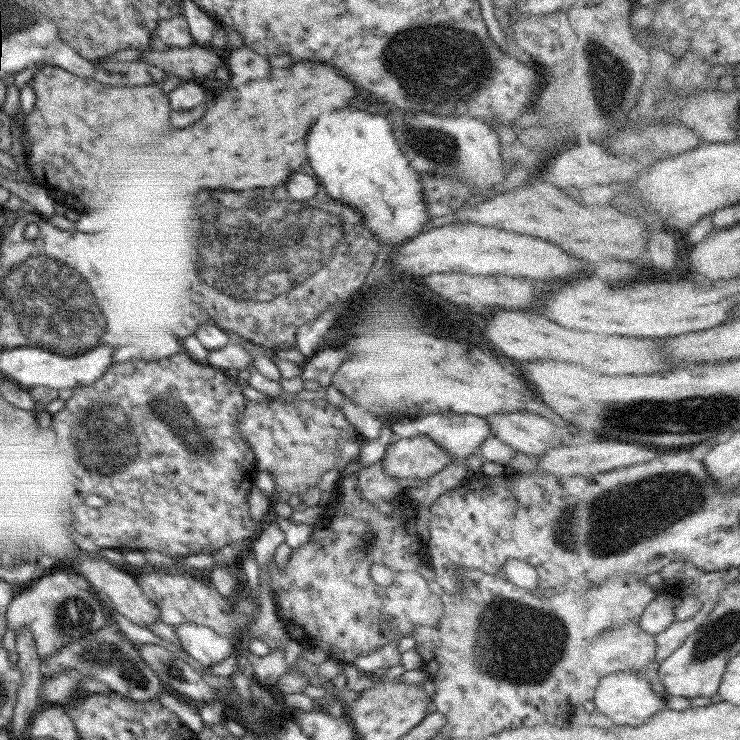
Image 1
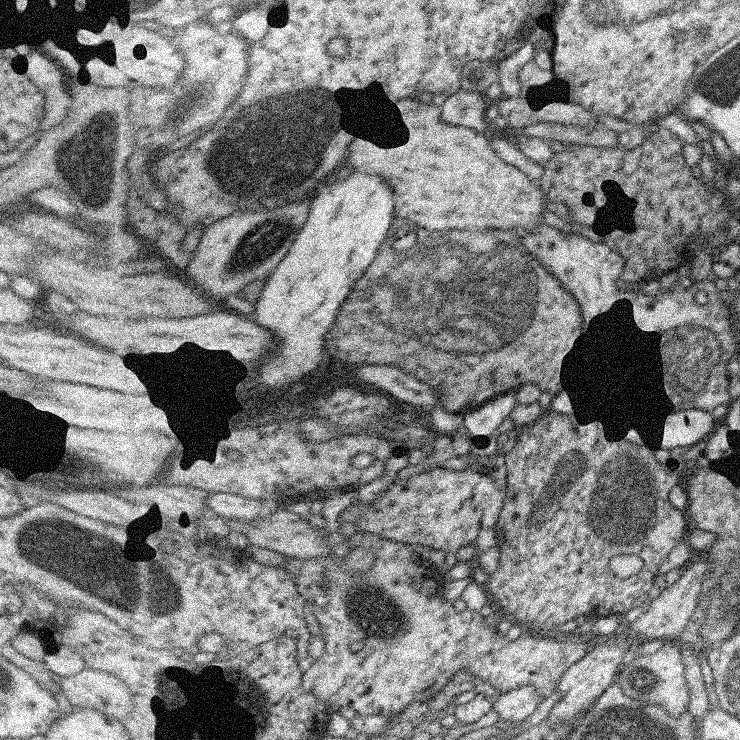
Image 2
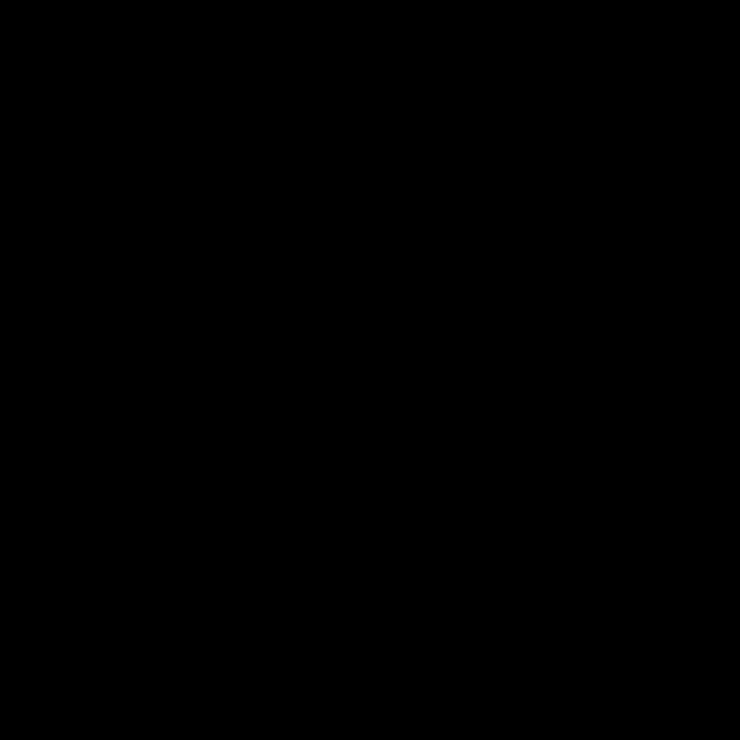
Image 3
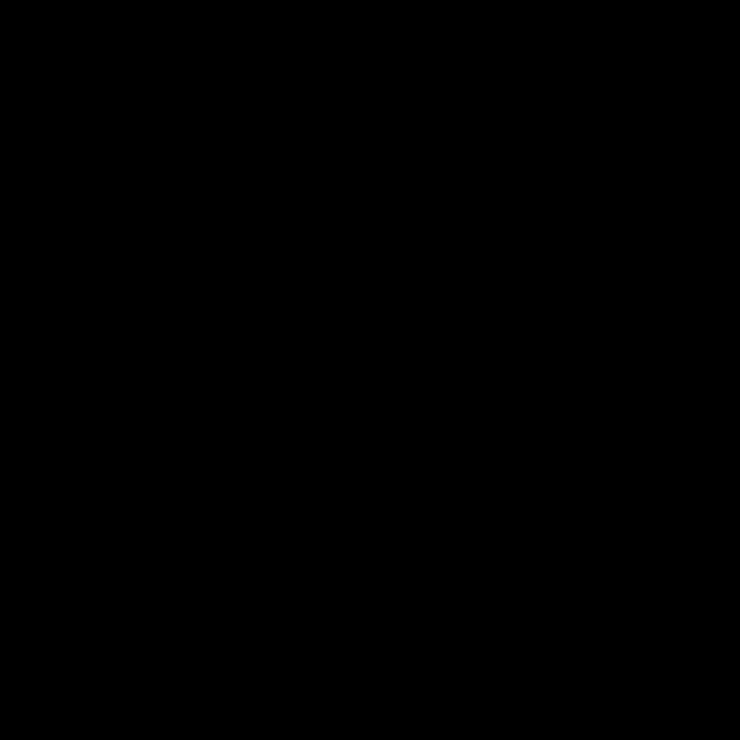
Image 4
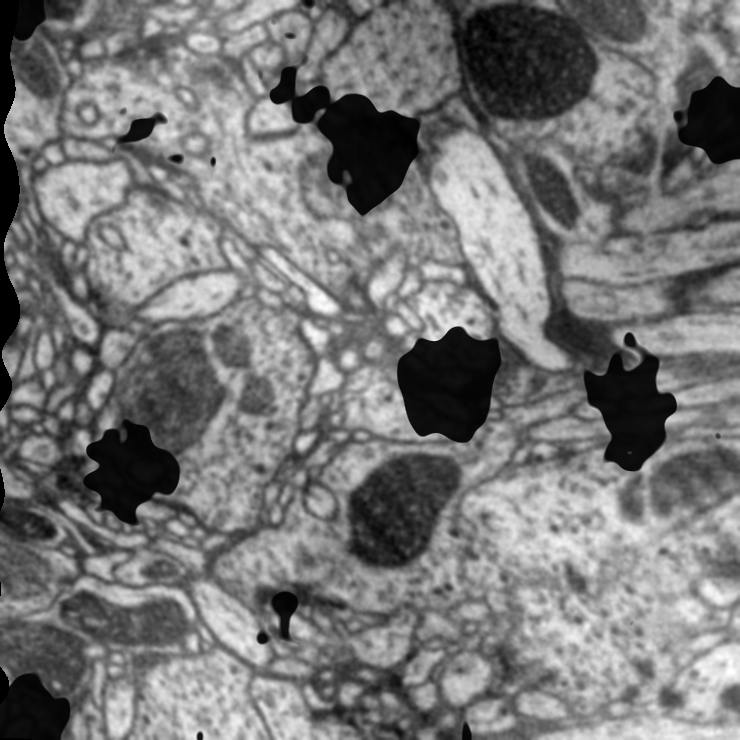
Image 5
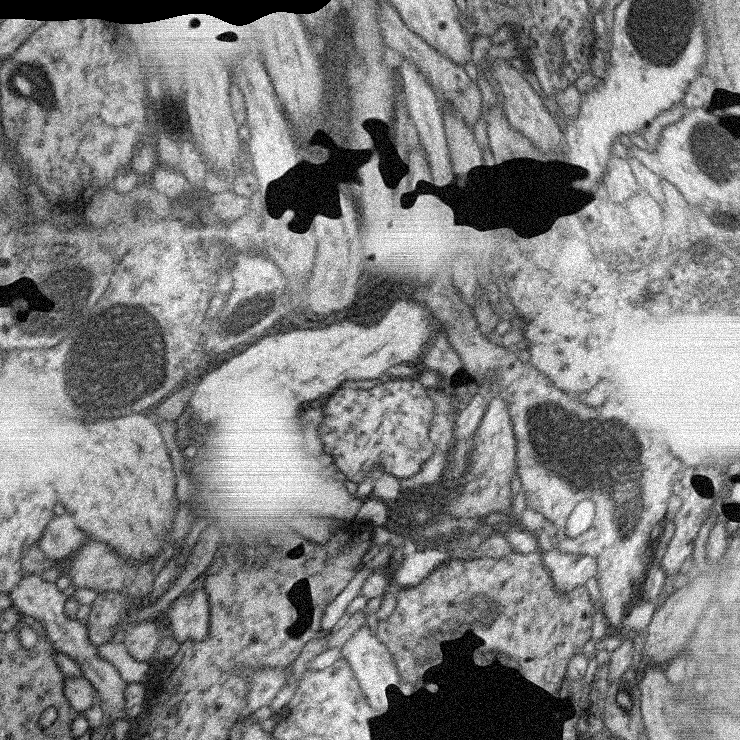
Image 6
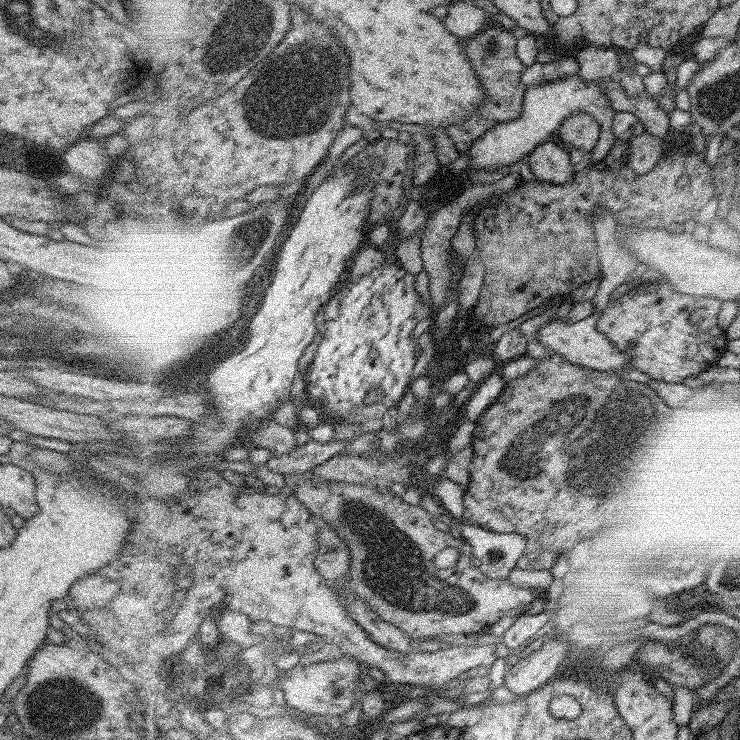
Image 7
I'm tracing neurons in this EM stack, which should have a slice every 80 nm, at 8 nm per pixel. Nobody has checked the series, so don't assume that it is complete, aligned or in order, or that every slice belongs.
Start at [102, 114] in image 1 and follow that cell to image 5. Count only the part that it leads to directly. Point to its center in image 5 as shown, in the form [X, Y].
[325, 204]

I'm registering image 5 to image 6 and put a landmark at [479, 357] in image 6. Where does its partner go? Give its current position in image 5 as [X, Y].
[525, 421]

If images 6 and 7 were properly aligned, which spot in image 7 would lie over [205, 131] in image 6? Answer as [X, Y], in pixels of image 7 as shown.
[57, 196]

